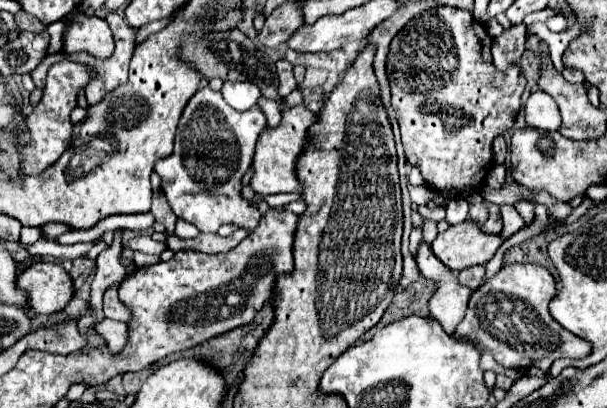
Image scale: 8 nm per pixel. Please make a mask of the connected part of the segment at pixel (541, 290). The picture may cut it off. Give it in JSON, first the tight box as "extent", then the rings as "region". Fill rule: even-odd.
{"extent":[455,263,591,373],"region":[[[535,263],[505,265],[495,277],[473,291],[467,315],[457,325],[455,335],[471,337],[481,347],[489,349],[503,367],[537,367],[547,373],[553,361],[561,357],[583,359],[583,355],[591,351],[589,341],[561,329],[561,325],[549,317],[549,301],[555,291],[555,279],[545,267]]]}

